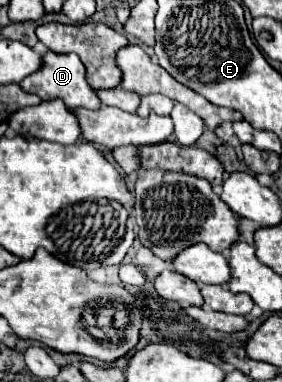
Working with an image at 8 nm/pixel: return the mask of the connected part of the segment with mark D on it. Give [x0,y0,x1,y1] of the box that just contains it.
[19,51,101,109]

